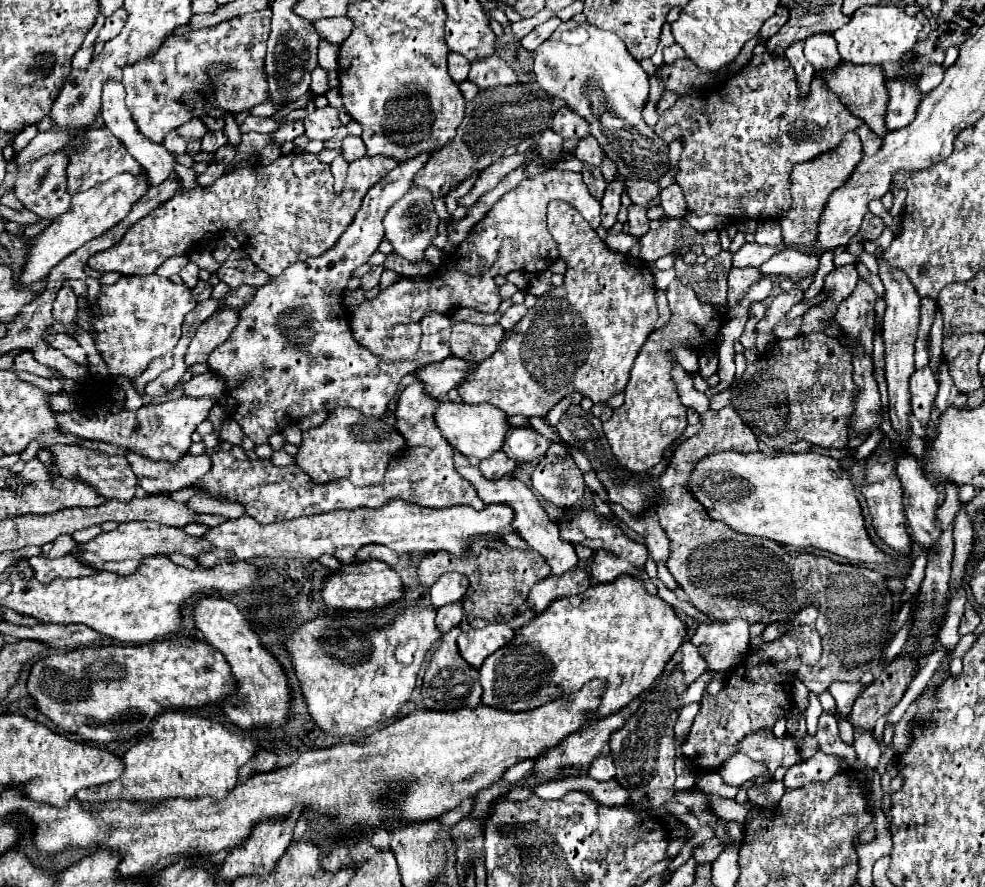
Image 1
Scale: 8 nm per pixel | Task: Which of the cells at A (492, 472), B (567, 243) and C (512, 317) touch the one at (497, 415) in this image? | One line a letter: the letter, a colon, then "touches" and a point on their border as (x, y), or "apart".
A: touches (490, 455)
B: touches (487, 403)
C: apart

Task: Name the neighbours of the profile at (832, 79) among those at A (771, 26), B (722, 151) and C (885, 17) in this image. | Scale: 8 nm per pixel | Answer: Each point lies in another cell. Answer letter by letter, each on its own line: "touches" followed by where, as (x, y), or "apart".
A: apart
B: touches (842, 101)
C: touches (861, 64)

